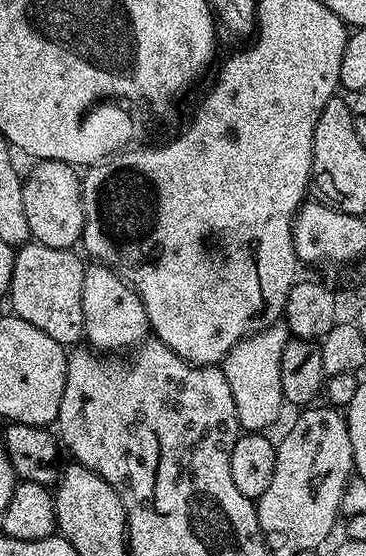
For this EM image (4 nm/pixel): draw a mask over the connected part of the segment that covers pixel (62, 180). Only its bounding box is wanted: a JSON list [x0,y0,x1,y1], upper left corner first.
[21,161,85,249]

